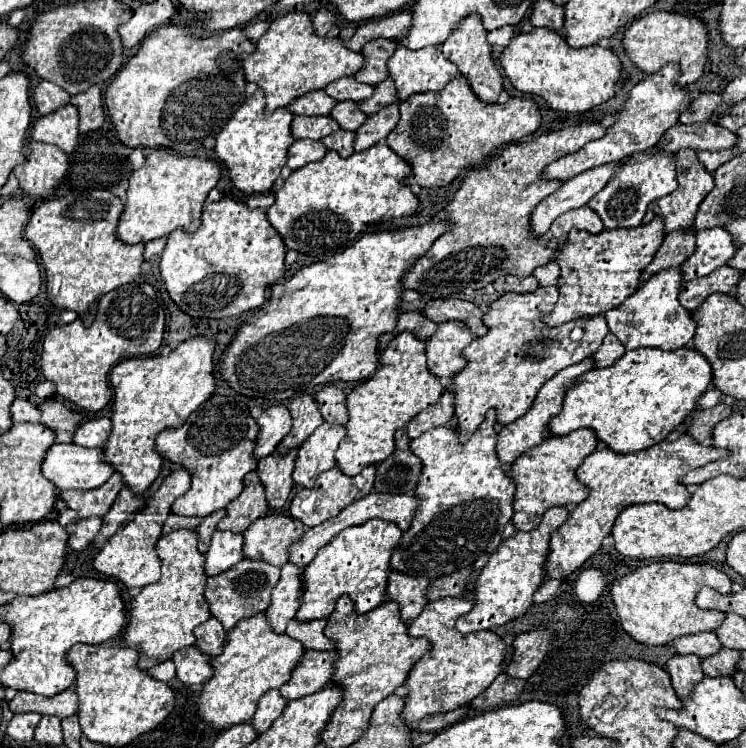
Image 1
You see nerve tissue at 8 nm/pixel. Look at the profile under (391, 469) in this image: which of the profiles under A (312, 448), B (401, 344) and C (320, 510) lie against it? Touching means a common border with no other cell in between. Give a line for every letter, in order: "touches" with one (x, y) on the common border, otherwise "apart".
A: apart
B: touches (395, 445)
C: touches (374, 478)

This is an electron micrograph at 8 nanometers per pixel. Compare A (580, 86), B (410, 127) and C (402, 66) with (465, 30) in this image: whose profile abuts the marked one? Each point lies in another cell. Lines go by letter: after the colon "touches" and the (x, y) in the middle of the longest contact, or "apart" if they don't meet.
A: touches (500, 68)
B: touches (473, 91)
C: touches (449, 60)

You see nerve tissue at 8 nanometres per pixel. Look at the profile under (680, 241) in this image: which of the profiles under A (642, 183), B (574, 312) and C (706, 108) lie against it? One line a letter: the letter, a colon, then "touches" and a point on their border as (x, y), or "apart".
A: apart
B: touches (652, 258)
C: apart

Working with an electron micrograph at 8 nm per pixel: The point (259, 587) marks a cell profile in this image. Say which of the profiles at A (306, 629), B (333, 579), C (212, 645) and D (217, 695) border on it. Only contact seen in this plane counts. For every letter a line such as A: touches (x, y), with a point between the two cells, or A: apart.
A: apart
B: apart
C: touches (220, 623)
D: touches (245, 617)

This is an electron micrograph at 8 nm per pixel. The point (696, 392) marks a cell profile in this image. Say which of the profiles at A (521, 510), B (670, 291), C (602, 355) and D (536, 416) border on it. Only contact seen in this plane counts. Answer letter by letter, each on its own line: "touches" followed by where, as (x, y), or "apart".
A: touches (577, 429)
B: touches (656, 347)
C: touches (612, 364)
D: touches (564, 397)

